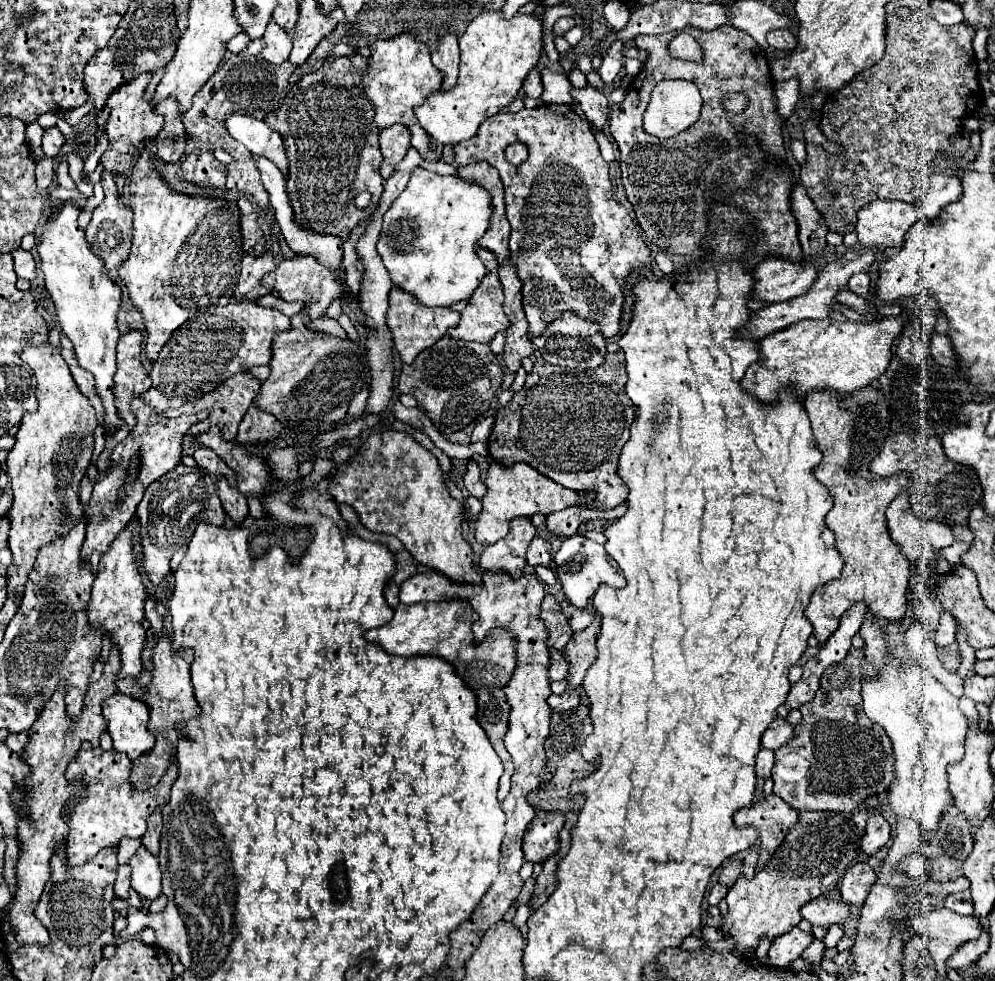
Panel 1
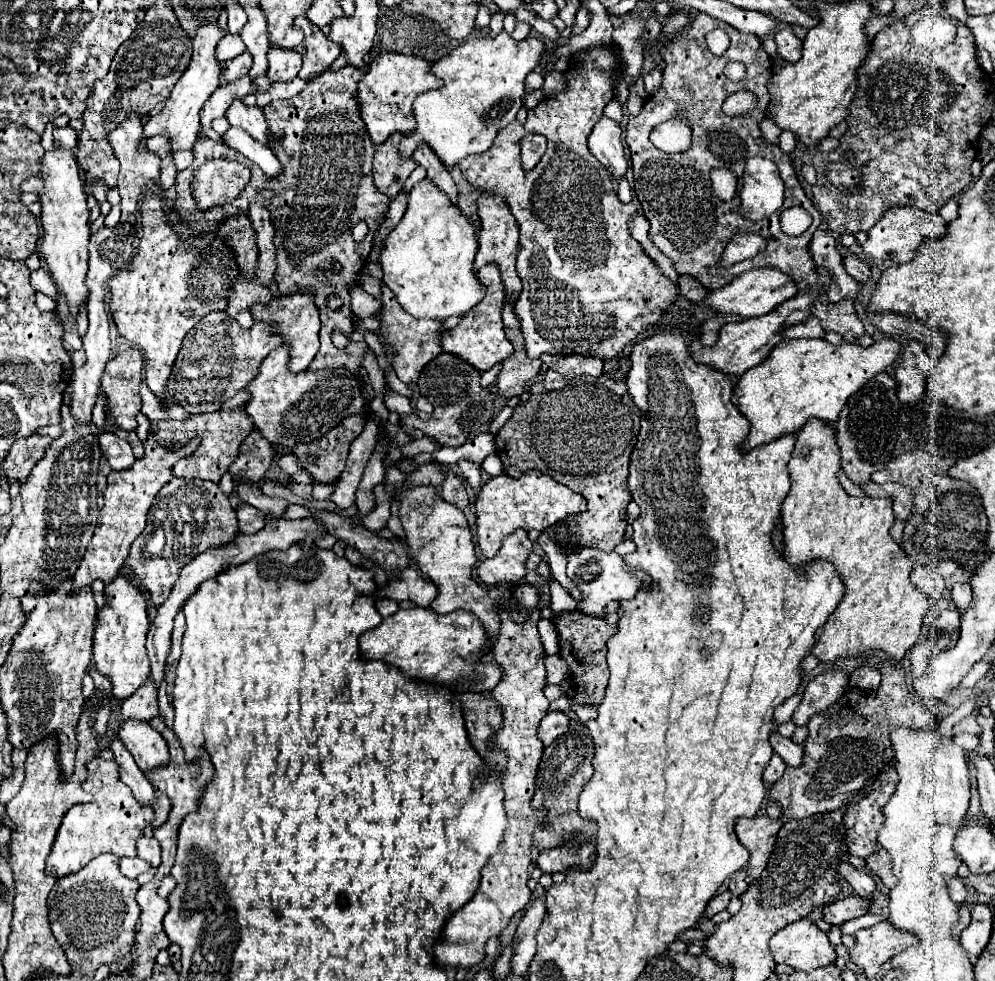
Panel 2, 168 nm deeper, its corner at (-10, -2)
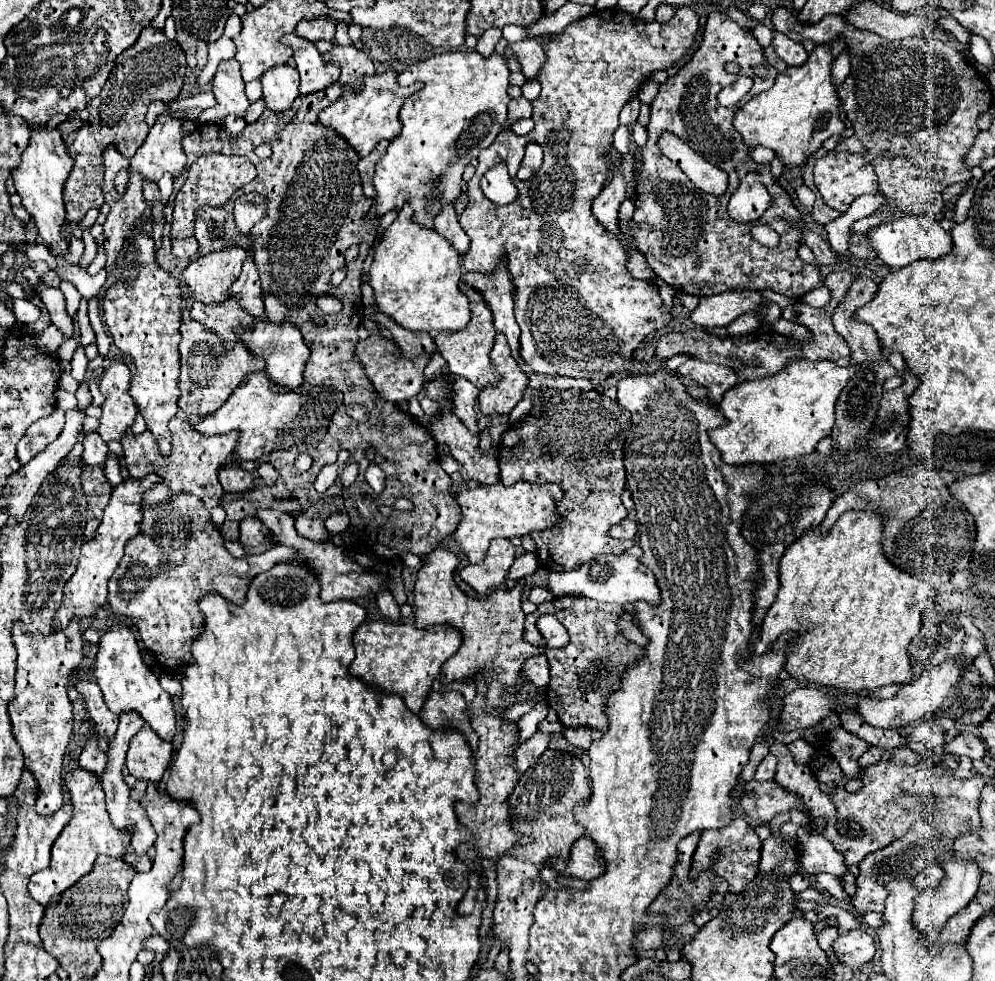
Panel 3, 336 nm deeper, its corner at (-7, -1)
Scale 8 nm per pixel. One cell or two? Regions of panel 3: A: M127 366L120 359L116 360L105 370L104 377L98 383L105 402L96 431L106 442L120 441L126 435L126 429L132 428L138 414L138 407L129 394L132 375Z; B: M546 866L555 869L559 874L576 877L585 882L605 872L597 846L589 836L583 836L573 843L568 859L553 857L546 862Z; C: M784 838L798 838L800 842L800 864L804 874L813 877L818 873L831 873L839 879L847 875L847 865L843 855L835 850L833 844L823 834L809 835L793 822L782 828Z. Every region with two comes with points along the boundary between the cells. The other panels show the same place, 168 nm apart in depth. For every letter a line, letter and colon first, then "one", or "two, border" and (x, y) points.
A: one
B: one
C: one

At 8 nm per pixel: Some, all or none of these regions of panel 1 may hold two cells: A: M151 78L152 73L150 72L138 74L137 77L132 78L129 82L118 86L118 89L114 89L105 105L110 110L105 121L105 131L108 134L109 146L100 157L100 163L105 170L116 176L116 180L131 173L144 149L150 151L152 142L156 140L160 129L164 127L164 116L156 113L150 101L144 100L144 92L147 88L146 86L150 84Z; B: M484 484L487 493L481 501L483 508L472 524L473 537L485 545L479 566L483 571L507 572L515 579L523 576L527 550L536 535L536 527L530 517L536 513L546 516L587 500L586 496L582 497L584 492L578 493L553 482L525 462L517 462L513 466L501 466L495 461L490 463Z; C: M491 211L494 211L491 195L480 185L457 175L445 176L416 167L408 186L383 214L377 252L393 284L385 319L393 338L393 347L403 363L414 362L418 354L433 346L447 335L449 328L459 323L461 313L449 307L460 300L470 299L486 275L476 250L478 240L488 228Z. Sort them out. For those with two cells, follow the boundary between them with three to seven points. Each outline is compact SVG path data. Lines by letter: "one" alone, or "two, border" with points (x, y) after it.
A: one
B: two, border (529, 517), (516, 517), (509, 524), (509, 529), (503, 537), (485, 545)
C: two, border (392, 285), (409, 292), (420, 304), (448, 307)

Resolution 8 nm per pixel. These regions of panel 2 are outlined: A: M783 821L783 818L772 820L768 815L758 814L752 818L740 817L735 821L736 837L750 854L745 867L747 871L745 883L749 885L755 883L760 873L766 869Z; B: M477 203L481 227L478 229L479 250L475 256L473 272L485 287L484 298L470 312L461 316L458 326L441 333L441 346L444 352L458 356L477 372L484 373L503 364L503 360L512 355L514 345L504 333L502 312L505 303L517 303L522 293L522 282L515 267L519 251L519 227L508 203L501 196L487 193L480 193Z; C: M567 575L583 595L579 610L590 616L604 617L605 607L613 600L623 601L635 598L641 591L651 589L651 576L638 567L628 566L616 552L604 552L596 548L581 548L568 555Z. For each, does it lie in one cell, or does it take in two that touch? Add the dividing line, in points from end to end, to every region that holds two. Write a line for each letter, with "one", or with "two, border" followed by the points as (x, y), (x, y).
A: one
B: two, border (476, 273), (485, 263), (492, 262), (497, 268), (503, 286), (505, 302)
C: one

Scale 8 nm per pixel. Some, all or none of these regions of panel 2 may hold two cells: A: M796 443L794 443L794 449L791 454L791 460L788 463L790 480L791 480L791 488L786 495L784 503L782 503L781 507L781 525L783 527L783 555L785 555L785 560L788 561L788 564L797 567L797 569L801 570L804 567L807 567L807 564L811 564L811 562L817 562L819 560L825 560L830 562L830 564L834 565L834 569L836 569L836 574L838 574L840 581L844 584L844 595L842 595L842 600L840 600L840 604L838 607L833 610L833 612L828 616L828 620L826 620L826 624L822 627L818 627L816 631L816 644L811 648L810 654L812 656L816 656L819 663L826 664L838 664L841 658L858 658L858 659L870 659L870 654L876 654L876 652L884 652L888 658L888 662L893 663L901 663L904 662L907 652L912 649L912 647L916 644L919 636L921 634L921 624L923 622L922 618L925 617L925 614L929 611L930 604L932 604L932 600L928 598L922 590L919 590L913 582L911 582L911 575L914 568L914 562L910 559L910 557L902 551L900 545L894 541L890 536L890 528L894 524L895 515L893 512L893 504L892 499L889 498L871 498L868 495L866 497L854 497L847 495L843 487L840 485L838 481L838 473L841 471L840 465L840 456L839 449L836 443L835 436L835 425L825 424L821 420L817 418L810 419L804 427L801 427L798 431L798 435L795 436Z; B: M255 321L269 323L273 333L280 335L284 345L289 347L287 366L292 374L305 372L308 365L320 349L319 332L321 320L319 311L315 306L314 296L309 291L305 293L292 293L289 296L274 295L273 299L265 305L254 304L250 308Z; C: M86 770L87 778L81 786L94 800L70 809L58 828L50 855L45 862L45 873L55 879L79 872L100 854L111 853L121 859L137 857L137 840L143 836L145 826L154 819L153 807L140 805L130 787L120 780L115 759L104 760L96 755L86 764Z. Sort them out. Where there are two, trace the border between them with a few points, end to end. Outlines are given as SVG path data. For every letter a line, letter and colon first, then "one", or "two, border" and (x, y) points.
A: one
B: one
C: one

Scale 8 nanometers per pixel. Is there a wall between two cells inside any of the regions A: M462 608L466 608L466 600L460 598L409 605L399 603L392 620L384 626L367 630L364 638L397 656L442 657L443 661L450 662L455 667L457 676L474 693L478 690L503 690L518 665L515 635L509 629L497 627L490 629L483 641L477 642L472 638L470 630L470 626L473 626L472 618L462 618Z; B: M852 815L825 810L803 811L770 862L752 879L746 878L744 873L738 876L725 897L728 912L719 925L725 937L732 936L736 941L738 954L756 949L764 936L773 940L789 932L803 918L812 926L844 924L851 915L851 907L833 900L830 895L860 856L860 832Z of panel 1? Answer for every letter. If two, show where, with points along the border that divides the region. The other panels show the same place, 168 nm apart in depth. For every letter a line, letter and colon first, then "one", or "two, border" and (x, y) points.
A: one
B: two, border (829, 896), (822, 894), (810, 899), (799, 910), (802, 918)

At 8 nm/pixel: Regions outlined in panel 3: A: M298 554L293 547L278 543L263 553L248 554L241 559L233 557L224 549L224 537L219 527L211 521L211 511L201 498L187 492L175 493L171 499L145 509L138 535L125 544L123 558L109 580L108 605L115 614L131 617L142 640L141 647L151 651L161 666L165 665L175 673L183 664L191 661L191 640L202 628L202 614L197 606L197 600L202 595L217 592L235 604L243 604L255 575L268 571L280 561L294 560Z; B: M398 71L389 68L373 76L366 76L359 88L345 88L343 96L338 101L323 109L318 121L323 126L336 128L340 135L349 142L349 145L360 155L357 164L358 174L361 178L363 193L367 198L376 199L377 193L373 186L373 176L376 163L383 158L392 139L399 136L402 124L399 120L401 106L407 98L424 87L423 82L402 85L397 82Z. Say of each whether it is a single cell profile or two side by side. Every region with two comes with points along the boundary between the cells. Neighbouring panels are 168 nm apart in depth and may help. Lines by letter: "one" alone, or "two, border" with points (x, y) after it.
A: one
B: two, border (388, 142), (382, 139), (371, 152), (360, 158)

